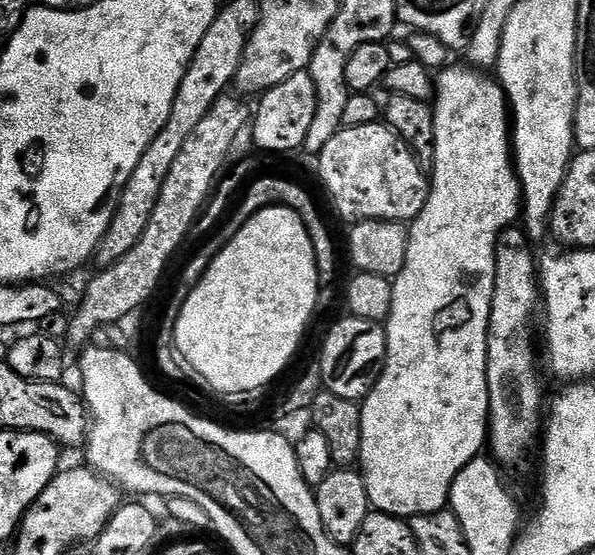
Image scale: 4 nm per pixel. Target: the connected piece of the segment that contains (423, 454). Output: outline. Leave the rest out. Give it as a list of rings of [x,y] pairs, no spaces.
[[[449,65],[439,72],[434,83],[434,141],[436,142],[436,160],[430,172],[430,190],[428,200],[417,219],[411,220],[406,249],[406,265],[402,273],[395,276],[392,285],[392,311],[386,320],[388,333],[388,360],[384,371],[374,389],[360,403],[362,417],[362,449],[358,460],[359,470],[364,477],[368,490],[368,502],[375,510],[385,515],[411,521],[415,515],[429,515],[445,510],[452,497],[452,486],[460,470],[485,450],[490,435],[488,417],[488,326],[494,297],[496,280],[496,242],[506,228],[513,226],[522,215],[522,196],[520,178],[516,175],[516,164],[512,154],[510,138],[510,108],[508,98],[499,82],[491,74],[471,66],[455,67]]]

